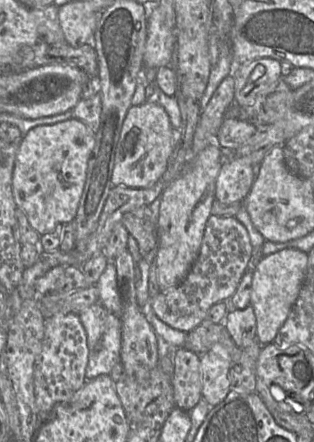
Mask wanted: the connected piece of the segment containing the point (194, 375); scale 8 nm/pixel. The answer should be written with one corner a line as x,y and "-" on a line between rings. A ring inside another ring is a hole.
178,348
173,356
172,387
176,408
188,412
202,399
198,354

